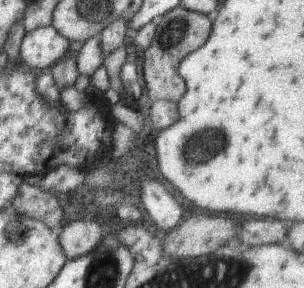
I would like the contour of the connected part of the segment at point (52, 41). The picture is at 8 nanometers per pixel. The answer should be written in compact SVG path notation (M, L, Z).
M54 26L38 27L24 34L19 59L39 71L65 58L69 47L70 41Z

